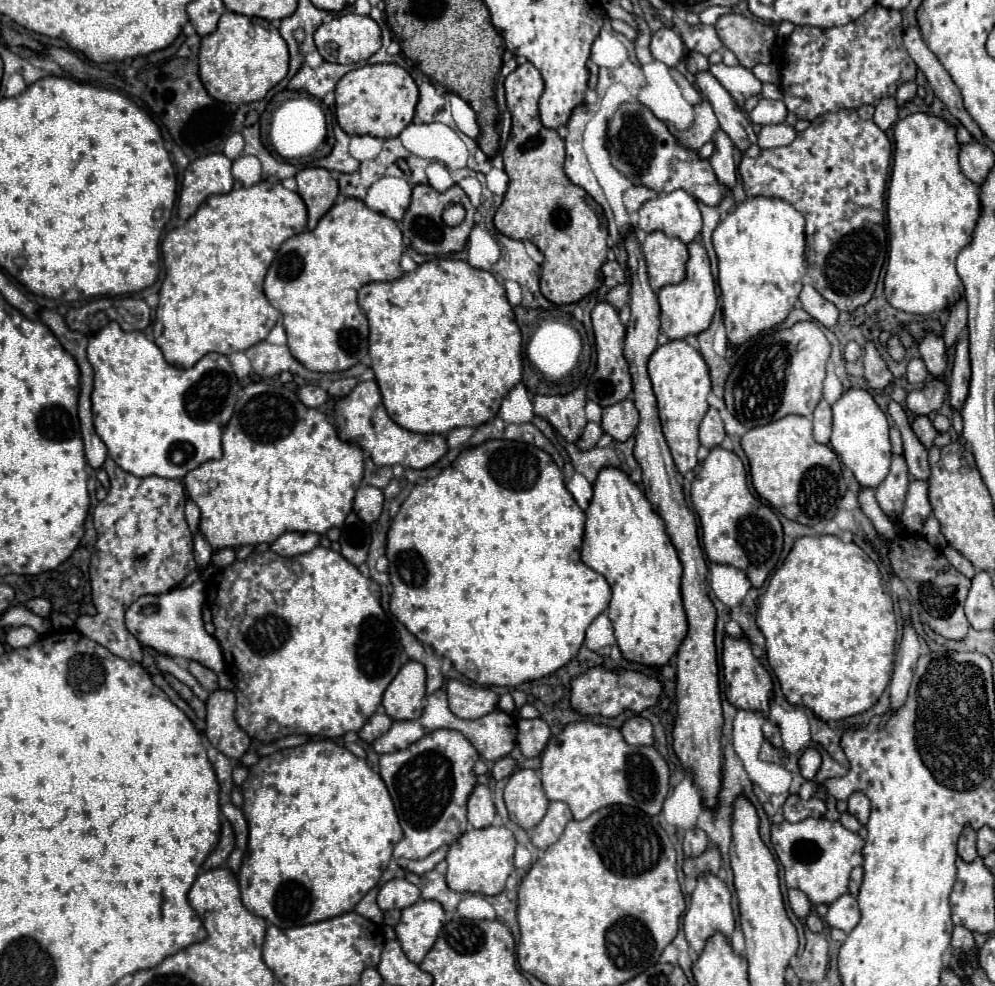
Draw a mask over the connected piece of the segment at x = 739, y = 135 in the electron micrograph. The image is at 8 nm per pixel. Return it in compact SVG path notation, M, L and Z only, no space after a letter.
M709 70L697 72L695 82L701 94L713 106L719 126L731 136L735 148L745 152L751 144L757 144L757 134L753 130L753 124L743 114L743 110L737 106L737 102L731 98L731 94L721 86L721 82Z

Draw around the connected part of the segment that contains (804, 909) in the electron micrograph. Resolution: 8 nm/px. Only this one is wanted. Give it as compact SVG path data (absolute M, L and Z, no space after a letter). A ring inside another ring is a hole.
M789 890L787 892L787 900L789 900L789 906L791 910L795 912L795 916L799 918L805 918L809 912L811 912L811 902L807 900L807 896L799 890Z

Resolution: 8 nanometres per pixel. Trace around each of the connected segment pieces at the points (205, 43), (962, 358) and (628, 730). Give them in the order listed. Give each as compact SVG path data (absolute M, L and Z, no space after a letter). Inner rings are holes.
M225 12L213 34L201 38L199 76L207 92L225 104L247 104L265 98L289 70L287 44L279 30L263 18L251 18L235 12Z
M961 338L955 346L955 362L951 370L951 384L949 384L949 400L953 408L961 408L967 394L969 394L969 378L971 378L971 366L969 366L969 340Z
M641 716L629 718L623 724L621 734L623 734L625 742L631 746L653 746L653 726L649 720L645 720Z

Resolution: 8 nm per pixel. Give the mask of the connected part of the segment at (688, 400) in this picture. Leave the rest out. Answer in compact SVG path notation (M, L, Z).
M671 340L653 352L649 360L649 376L659 404L663 434L671 448L675 466L679 468L681 474L685 474L697 466L697 450L699 450L697 430L699 422L703 420L709 408L707 394L711 392L709 368L703 356L695 348L691 348L685 340Z

